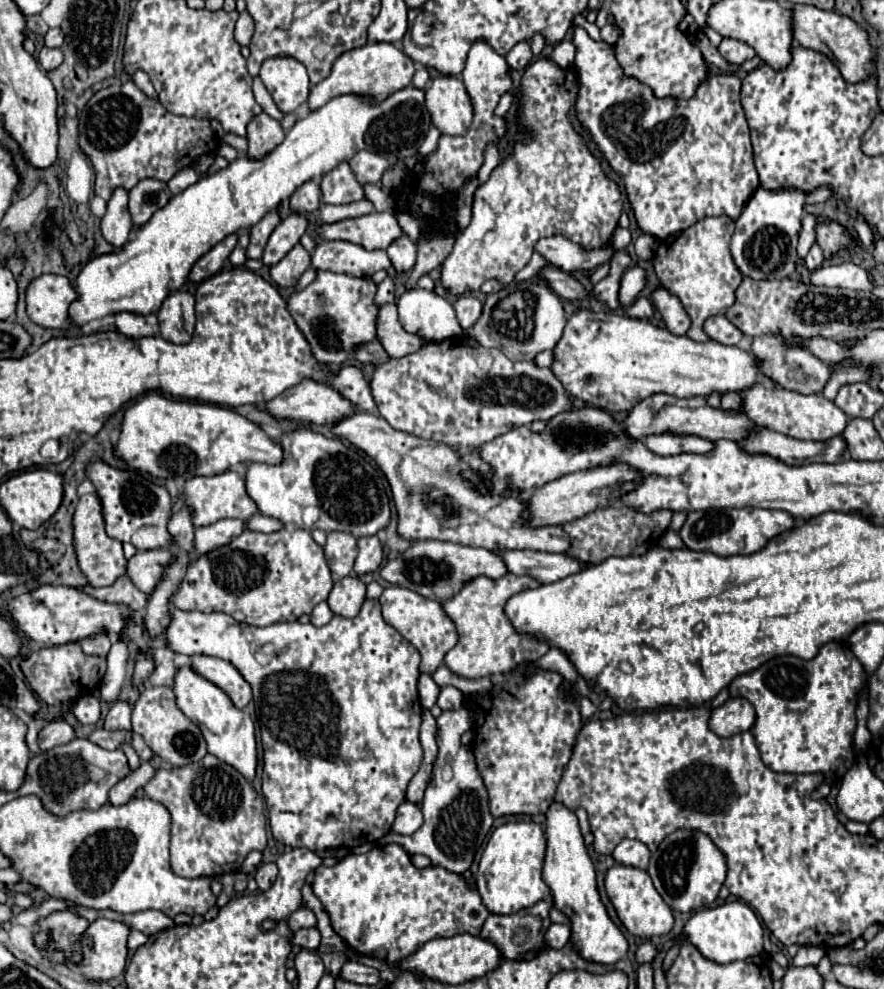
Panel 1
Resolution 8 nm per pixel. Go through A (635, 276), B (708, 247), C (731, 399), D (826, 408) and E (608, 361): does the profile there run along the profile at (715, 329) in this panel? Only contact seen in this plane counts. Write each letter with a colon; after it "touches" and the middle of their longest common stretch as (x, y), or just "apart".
A: apart
B: touches (705, 320)
C: apart
D: apart
E: touches (722, 343)

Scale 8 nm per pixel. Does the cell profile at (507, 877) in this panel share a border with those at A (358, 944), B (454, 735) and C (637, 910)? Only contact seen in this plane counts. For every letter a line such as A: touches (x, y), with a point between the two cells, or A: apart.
A: touches (482, 902)
B: touches (486, 838)
C: apart

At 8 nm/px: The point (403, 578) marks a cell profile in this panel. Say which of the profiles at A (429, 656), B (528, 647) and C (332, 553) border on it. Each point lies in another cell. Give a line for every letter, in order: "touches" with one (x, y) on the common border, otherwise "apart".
A: touches (415, 592)
B: touches (470, 580)
C: apart

